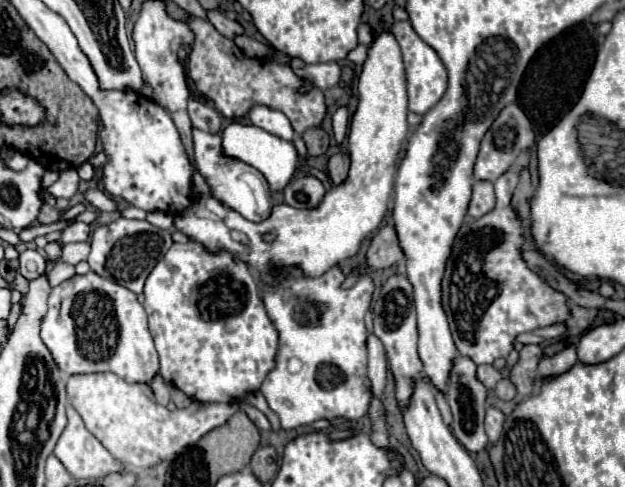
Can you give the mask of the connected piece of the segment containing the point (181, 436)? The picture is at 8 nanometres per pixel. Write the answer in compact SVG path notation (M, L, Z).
M112 372L102 374L78 374L70 376L66 384L68 400L82 416L88 432L92 432L104 448L124 466L148 468L170 454L180 454L186 446L196 444L206 432L222 426L232 414L238 412L238 404L190 404L186 410L170 412L158 404L148 384L128 384Z

